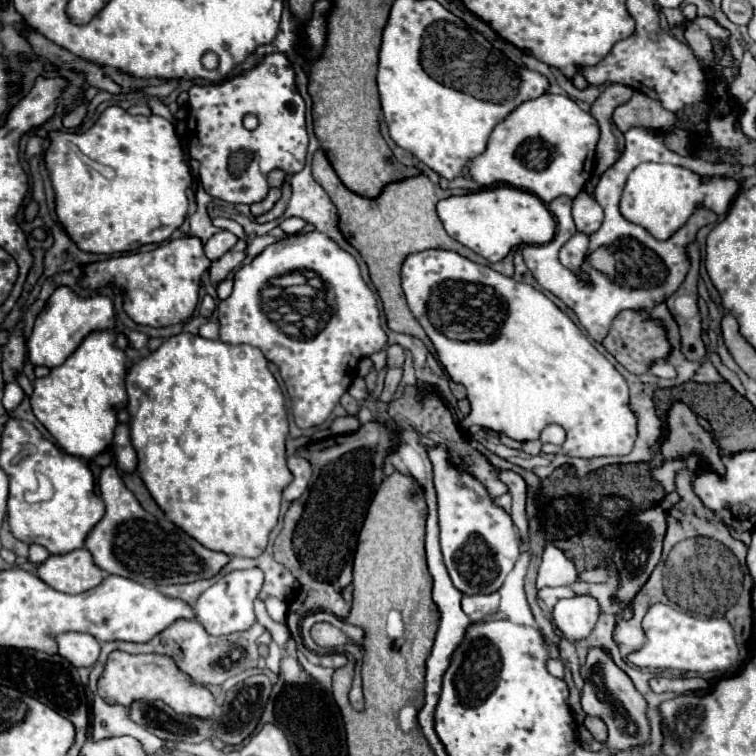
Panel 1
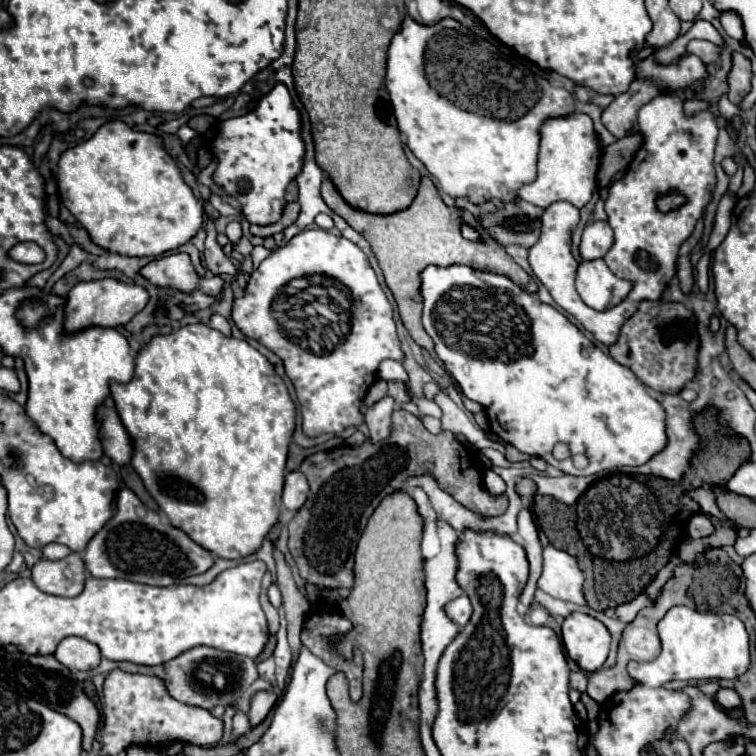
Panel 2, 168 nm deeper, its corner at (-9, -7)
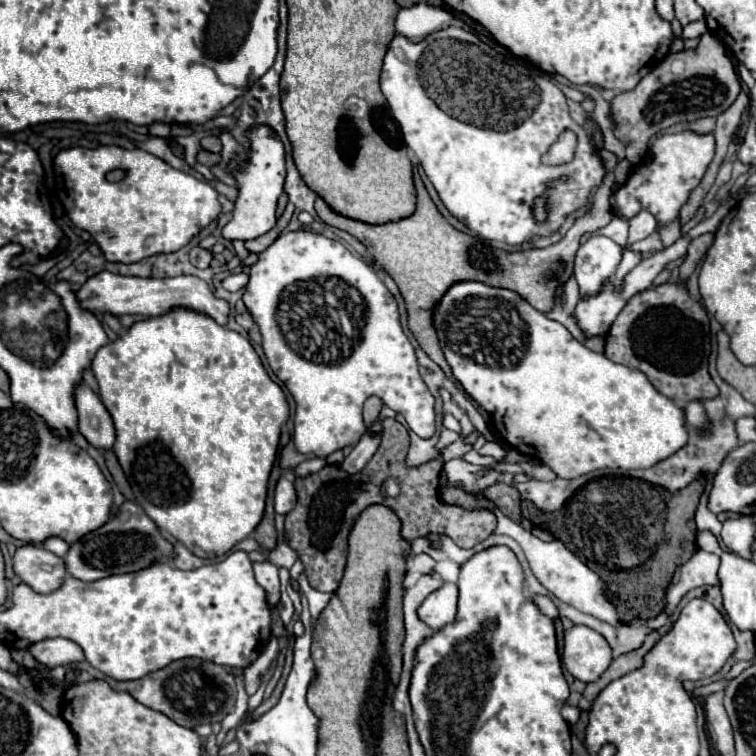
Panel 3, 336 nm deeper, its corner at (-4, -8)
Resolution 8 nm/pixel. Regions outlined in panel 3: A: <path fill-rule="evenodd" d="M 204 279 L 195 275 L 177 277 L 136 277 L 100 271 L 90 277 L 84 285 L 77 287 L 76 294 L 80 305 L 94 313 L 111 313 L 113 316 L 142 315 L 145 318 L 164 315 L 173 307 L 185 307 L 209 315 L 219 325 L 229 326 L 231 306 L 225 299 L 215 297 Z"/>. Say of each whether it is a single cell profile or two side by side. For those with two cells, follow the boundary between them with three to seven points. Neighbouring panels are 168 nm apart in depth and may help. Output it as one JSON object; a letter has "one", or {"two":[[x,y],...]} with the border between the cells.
{"A":"one"}

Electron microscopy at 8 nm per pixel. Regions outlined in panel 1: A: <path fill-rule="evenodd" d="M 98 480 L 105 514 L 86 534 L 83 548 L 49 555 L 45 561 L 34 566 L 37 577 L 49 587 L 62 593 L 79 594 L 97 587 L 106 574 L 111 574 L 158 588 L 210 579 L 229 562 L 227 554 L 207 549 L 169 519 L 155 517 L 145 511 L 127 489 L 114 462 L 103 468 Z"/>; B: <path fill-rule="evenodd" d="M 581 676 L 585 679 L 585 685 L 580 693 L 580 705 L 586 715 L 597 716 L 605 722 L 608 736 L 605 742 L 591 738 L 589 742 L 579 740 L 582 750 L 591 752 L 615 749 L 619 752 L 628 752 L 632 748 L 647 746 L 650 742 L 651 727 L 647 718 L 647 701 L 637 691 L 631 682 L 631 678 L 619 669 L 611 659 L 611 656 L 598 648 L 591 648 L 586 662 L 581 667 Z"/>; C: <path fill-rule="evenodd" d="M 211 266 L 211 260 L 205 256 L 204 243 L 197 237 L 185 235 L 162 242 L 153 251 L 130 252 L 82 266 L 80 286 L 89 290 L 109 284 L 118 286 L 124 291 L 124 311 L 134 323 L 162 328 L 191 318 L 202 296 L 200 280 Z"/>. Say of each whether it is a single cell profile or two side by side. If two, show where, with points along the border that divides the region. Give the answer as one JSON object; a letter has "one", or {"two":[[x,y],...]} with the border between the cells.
{"A":{"two":[[84,545],[92,561],[106,573]]},"B":"one","C":"one"}

